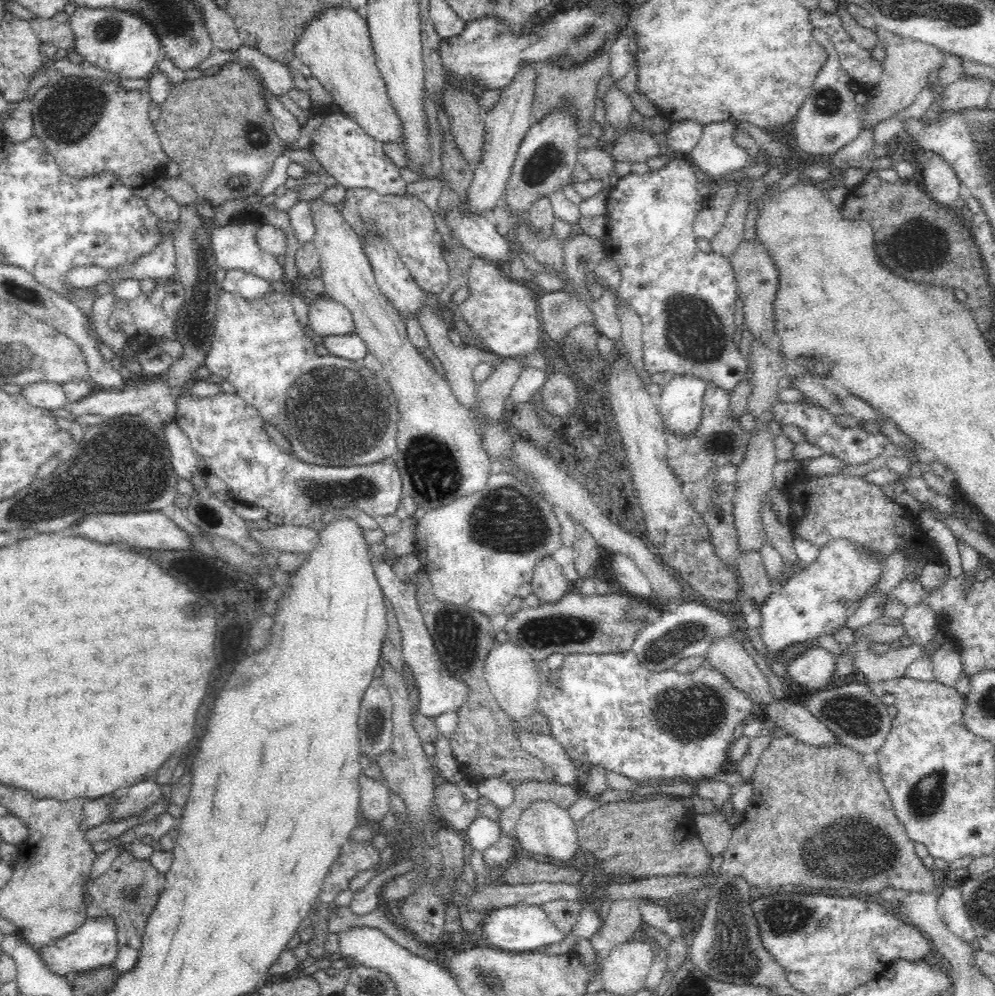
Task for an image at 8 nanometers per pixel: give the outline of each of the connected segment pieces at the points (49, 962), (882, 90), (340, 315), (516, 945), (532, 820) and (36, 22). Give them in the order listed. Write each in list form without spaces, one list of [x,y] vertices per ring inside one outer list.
[[[87,917],[86,922],[74,932],[42,946],[36,952],[42,959],[42,965],[46,965],[46,969],[57,976],[82,974],[86,971],[106,967],[114,962],[121,947],[118,945],[118,933],[116,932],[116,923],[112,917]]]
[[[876,28],[878,39],[882,41],[886,54],[882,60],[883,74],[880,82],[874,86],[879,92],[877,97],[869,101],[867,96],[860,98],[860,119],[862,119],[862,131],[874,129],[879,122],[892,118],[897,112],[903,111],[913,105],[919,92],[928,87],[928,74],[932,70],[940,70],[946,66],[946,53],[939,47],[928,43],[922,43],[913,39],[902,38],[890,33],[888,30]]]
[[[314,297],[308,312],[309,327],[322,338],[332,335],[346,335],[355,332],[355,324],[350,310],[334,300]]]
[[[522,903],[487,911],[480,932],[488,946],[507,953],[533,953],[546,946],[558,944],[565,937],[541,906],[528,906]]]
[[[550,801],[532,802],[518,818],[512,834],[516,835],[518,846],[528,854],[556,863],[571,863],[581,850],[576,823],[568,809]]]
[[[64,11],[58,12],[52,18],[36,17],[28,21],[40,42],[56,45],[58,48],[65,48],[73,52],[75,36],[70,27],[70,16]]]

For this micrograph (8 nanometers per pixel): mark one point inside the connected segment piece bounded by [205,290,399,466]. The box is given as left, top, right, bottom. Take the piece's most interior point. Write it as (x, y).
(335, 412)

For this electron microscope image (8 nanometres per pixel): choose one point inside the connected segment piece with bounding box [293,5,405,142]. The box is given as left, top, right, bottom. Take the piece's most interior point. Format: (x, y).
(337, 48)

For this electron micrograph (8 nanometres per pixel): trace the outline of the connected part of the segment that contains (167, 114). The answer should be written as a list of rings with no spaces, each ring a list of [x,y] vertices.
[[[224,63],[214,75],[185,79],[173,85],[161,105],[155,129],[167,158],[178,163],[179,175],[212,207],[254,195],[270,174],[274,160],[283,154],[283,142],[275,133],[266,93],[252,69],[240,63]]]

